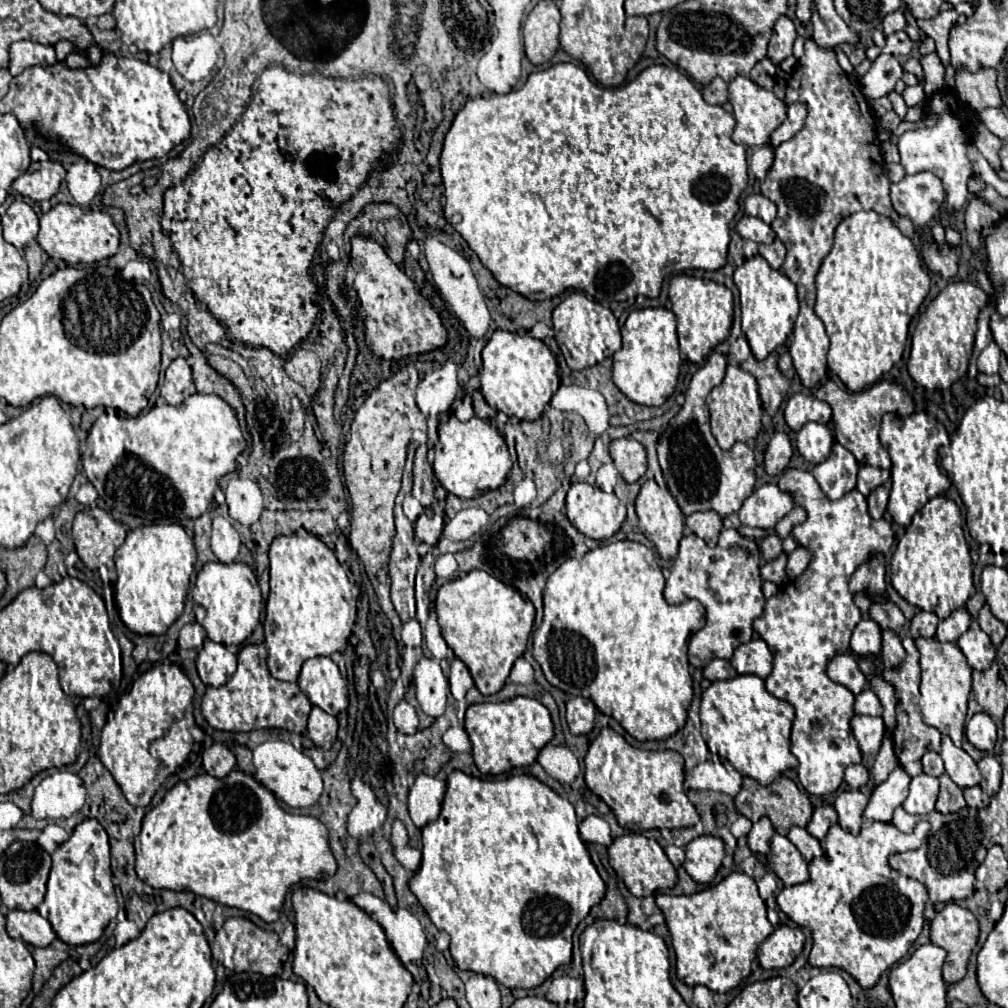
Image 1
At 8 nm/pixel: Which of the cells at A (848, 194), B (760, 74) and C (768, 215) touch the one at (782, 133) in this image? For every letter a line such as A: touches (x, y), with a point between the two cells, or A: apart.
A: touches (803, 122)
B: apart
C: apart

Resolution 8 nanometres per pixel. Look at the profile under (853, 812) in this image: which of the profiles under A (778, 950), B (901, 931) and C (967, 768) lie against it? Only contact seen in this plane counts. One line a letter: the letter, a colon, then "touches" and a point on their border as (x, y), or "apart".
A: apart
B: touches (850, 831)
C: apart

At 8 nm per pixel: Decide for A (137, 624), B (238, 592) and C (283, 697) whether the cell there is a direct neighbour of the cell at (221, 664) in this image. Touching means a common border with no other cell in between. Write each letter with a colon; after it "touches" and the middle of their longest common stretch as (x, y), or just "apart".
A: apart
B: touches (219, 642)
C: touches (230, 677)

